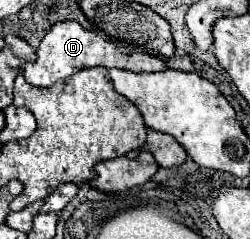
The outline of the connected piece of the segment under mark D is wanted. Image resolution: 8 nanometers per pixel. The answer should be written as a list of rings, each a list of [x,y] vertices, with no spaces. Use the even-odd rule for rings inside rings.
[[[63,21],[63,23],[55,23],[47,31],[47,35],[43,37],[43,41],[41,41],[41,45],[37,49],[37,59],[25,65],[23,75],[35,87],[51,87],[53,83],[73,75],[79,69],[97,67],[97,65],[103,65],[107,69],[109,67],[119,67],[119,69],[127,69],[127,71],[135,71],[135,73],[145,73],[145,71],[151,73],[151,71],[165,71],[167,69],[165,61],[155,57],[155,55],[139,53],[139,51],[123,53],[105,35],[89,31],[89,29],[85,29],[83,25],[79,25],[75,21]]]

